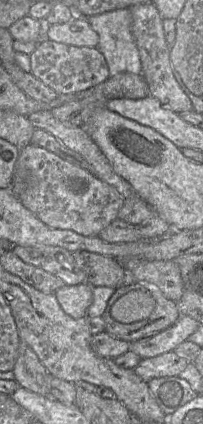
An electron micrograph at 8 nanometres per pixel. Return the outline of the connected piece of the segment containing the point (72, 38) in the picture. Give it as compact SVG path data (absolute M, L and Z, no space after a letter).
M86 18L46 26L44 35L51 41L77 47L97 47L99 43L98 34L90 27Z

